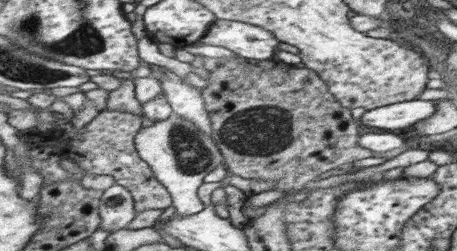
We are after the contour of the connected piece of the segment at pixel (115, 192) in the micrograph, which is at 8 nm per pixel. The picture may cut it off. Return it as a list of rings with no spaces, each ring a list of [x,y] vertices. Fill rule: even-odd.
[[[119,183],[102,192],[98,211],[100,211],[100,228],[114,232],[128,227],[138,215],[133,194]]]

